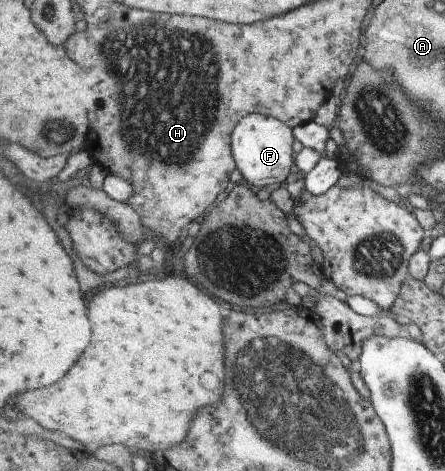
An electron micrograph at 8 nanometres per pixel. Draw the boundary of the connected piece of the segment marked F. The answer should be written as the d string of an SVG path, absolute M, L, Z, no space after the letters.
M253 113L241 121L234 129L232 152L236 158L236 167L242 177L255 187L272 189L275 183L283 183L291 175L295 133L284 121L267 115Z

